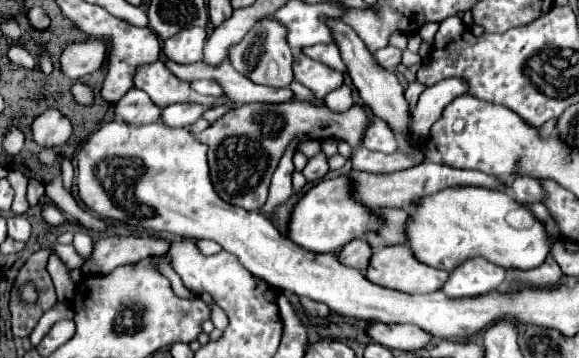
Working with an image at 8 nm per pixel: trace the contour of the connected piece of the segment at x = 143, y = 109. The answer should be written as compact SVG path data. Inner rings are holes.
M131 87L117 103L115 103L115 117L133 125L143 125L143 123L153 123L161 119L161 111L159 105L155 105L151 101L151 97L147 97L147 93L143 93L137 87Z

